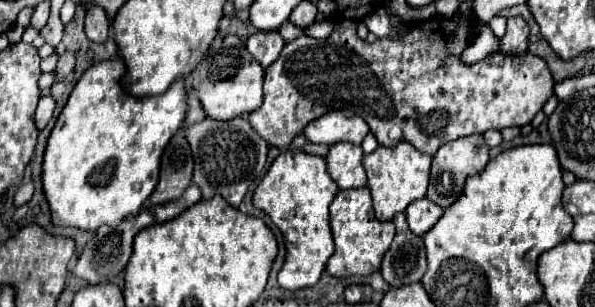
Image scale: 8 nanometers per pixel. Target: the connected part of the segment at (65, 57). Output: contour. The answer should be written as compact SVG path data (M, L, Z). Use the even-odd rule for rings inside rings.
M64 52L62 56L58 56L58 64L56 64L56 70L54 70L56 82L66 80L66 76L74 70L74 66L76 66L76 56L72 52Z

